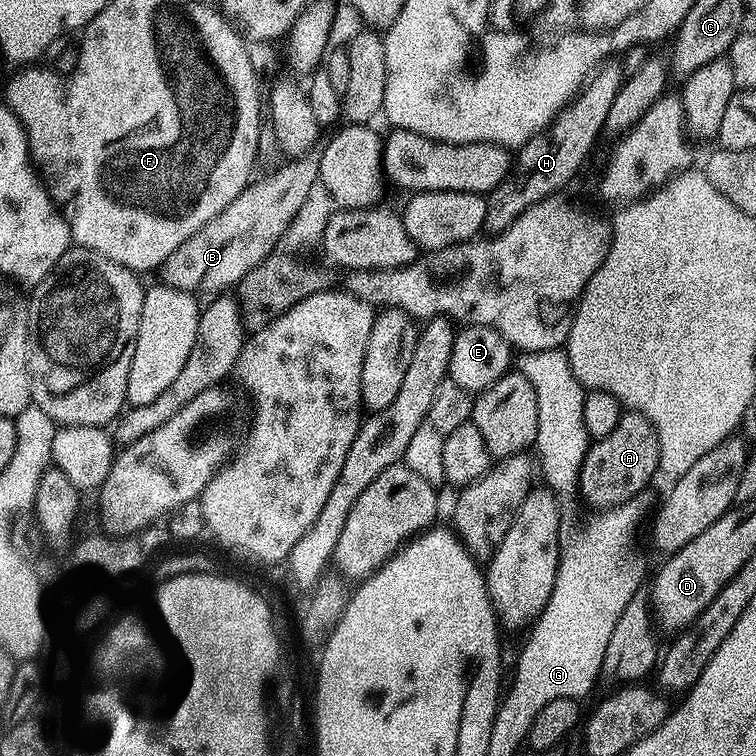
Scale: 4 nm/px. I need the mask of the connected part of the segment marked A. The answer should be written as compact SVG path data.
M625 411L614 430L597 439L589 447L582 462L578 496L581 496L592 510L625 504L647 489L644 487L651 482L652 475L657 475L659 466L660 447L654 426L641 412Z

